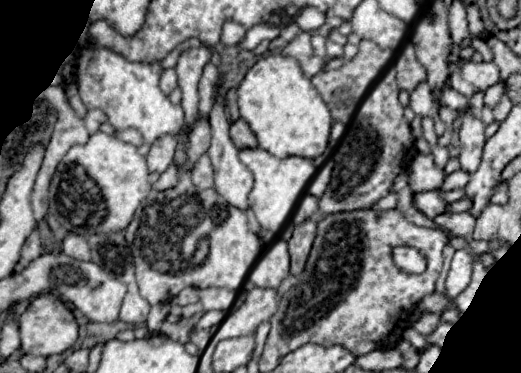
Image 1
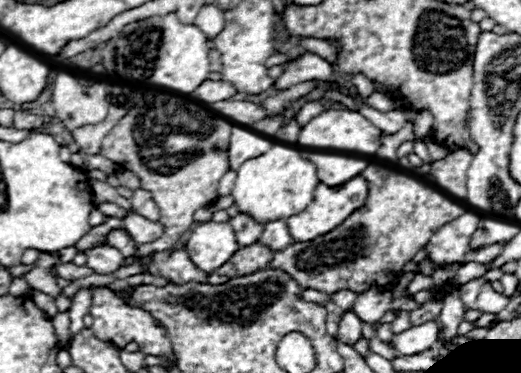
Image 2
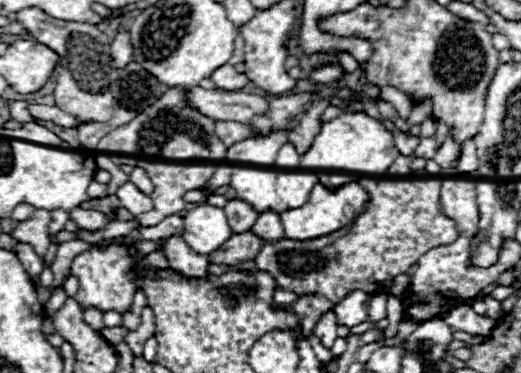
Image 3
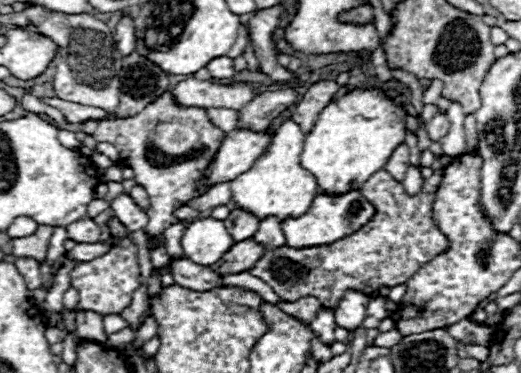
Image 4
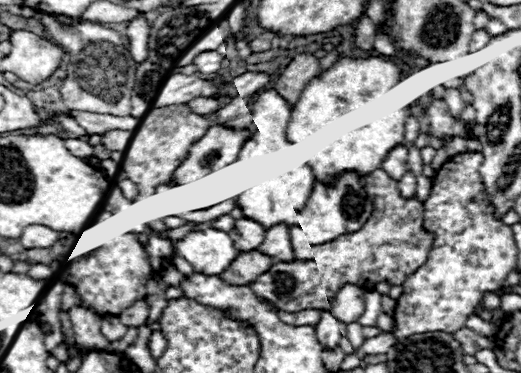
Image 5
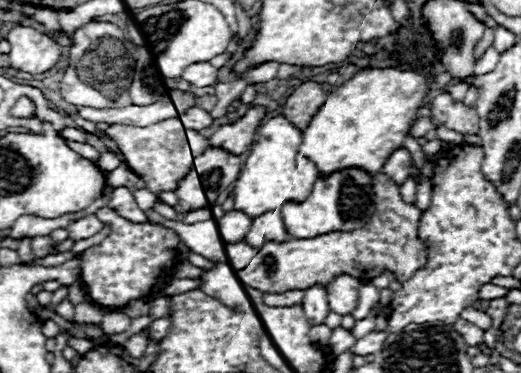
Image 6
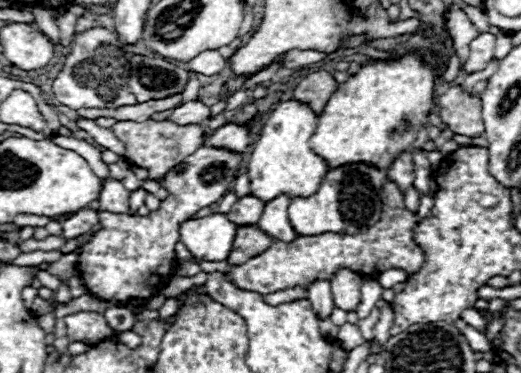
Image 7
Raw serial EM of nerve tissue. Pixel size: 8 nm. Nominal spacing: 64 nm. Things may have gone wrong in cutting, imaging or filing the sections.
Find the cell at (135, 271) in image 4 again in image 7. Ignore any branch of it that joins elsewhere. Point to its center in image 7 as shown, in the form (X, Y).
(118, 265)

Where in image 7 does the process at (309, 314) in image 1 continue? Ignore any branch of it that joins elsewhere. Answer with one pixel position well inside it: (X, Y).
(209, 344)

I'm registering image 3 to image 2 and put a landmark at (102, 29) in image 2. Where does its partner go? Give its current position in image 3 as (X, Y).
(131, 1)

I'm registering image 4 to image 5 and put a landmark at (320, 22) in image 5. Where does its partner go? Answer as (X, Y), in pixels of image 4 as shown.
(339, 46)

